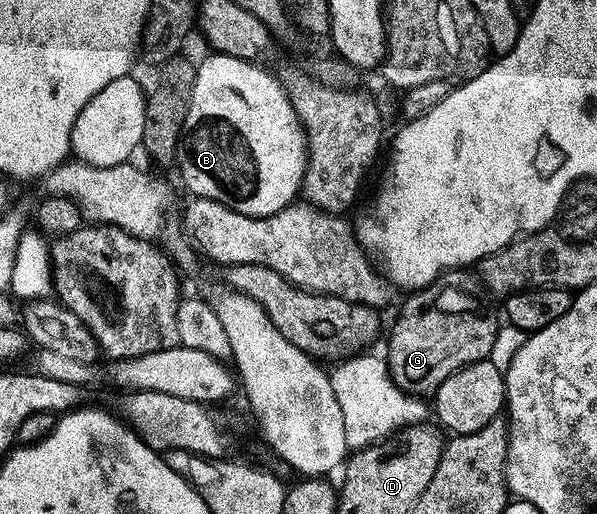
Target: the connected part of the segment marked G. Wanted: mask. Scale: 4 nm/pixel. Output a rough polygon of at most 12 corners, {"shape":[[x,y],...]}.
{"shape":[[475,274],[407,297],[384,351],[403,392],[432,395],[491,356],[498,317]]}

